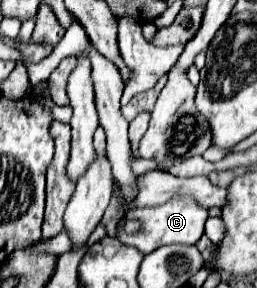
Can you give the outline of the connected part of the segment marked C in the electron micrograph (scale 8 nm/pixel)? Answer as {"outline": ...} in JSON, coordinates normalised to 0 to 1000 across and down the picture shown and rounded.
{"outline":[[[677,677],[661,698],[615,719],[560,719],[545,733],[506,733],[490,760],[529,767],[529,795],[459,795],[459,830],[490,851],[529,858],[545,878],[584,878],[630,851],[724,844],[763,851],[794,816],[794,774],[809,760],[809,726],[778,719],[739,677]]]}

